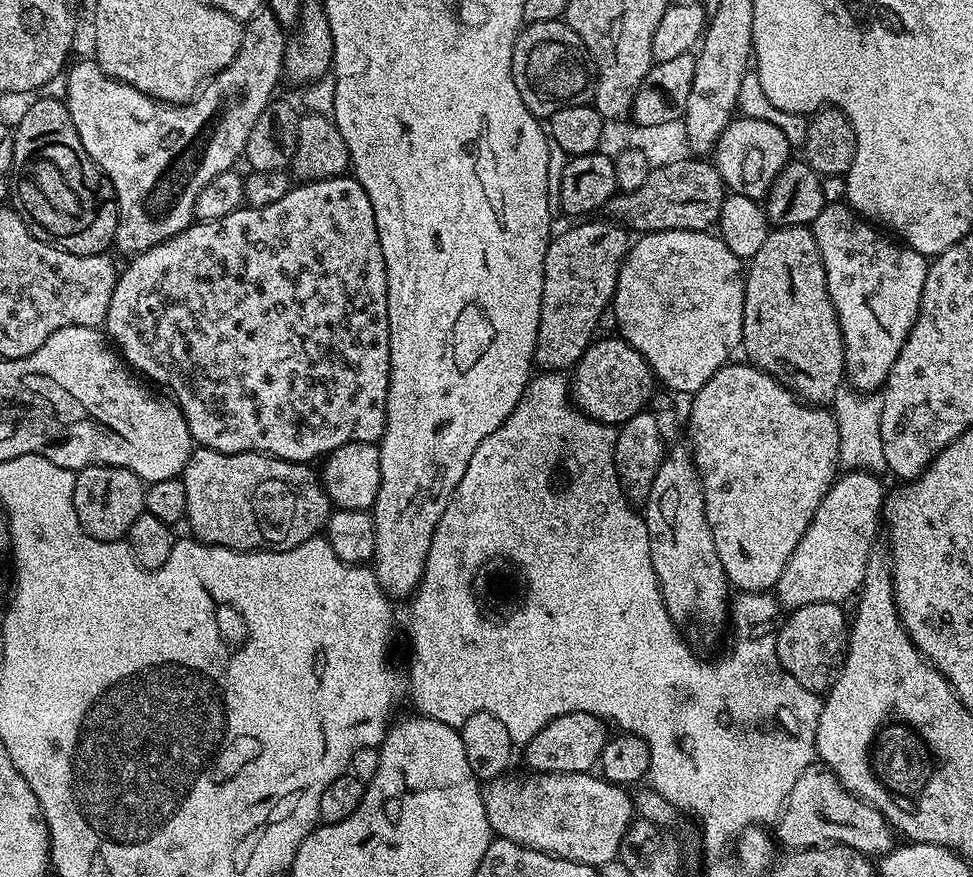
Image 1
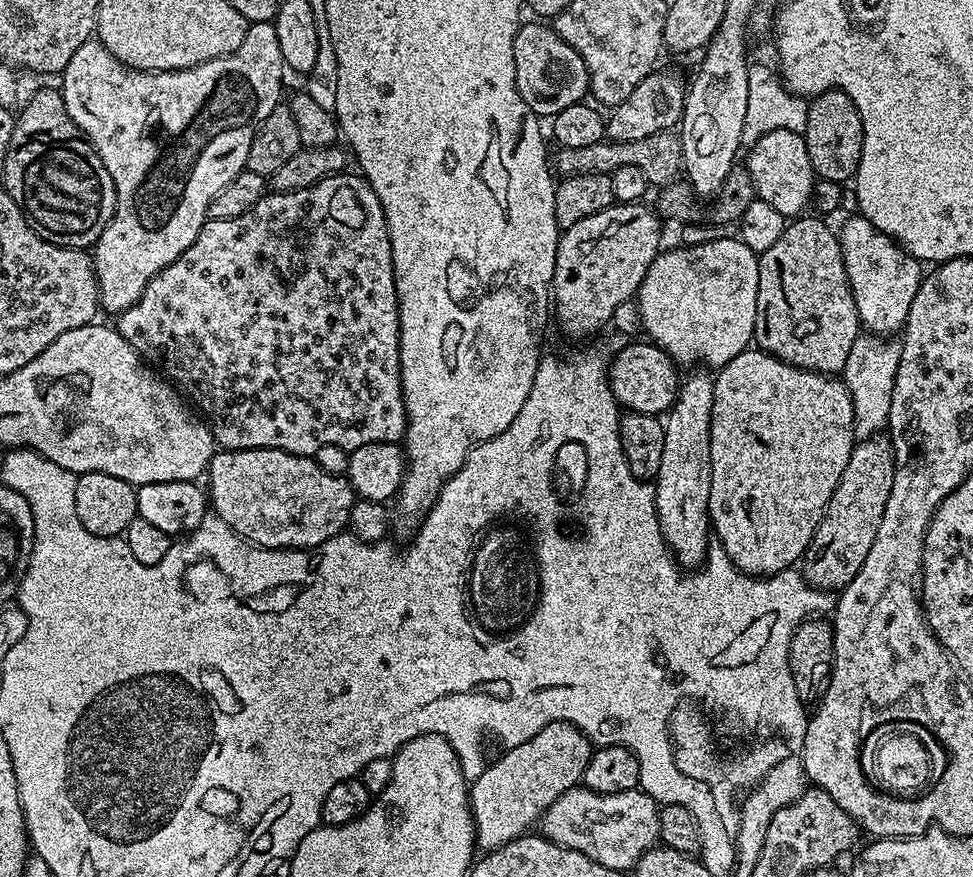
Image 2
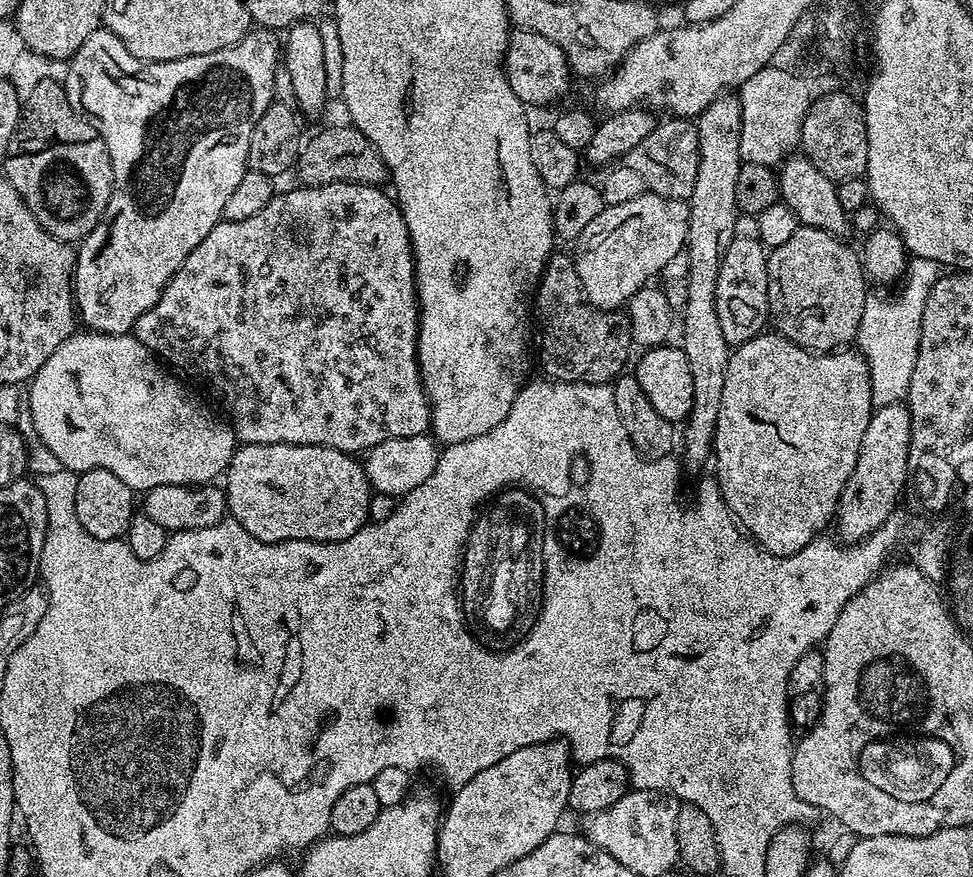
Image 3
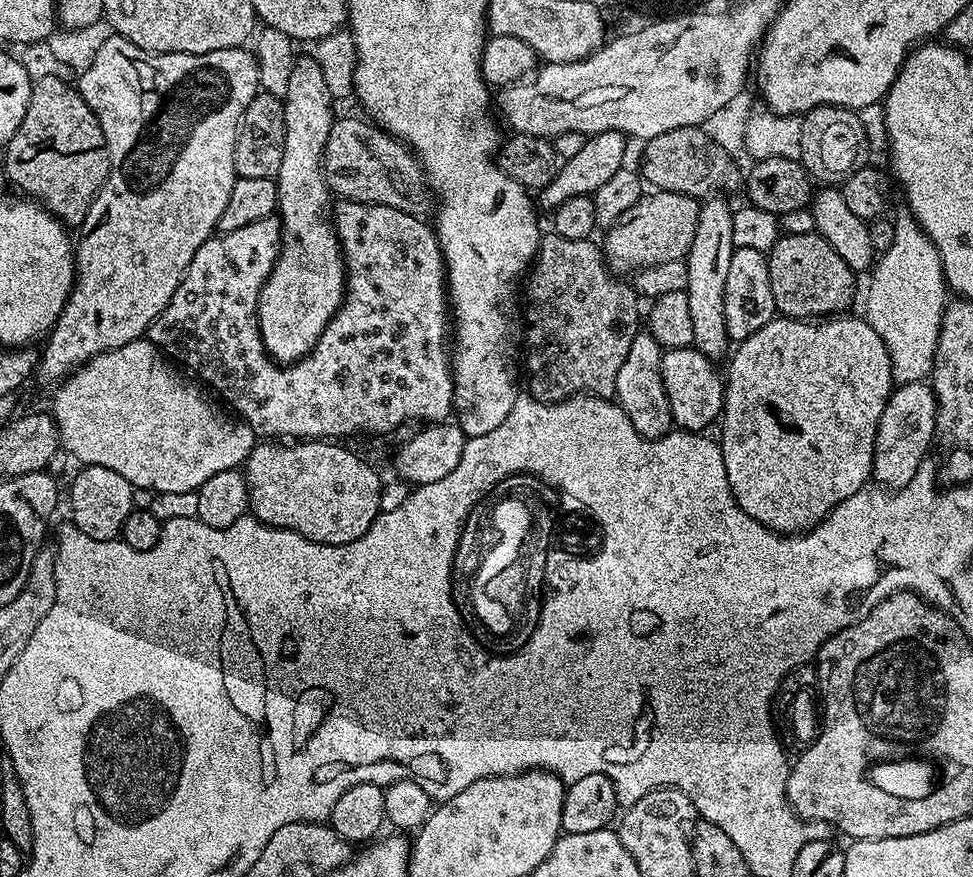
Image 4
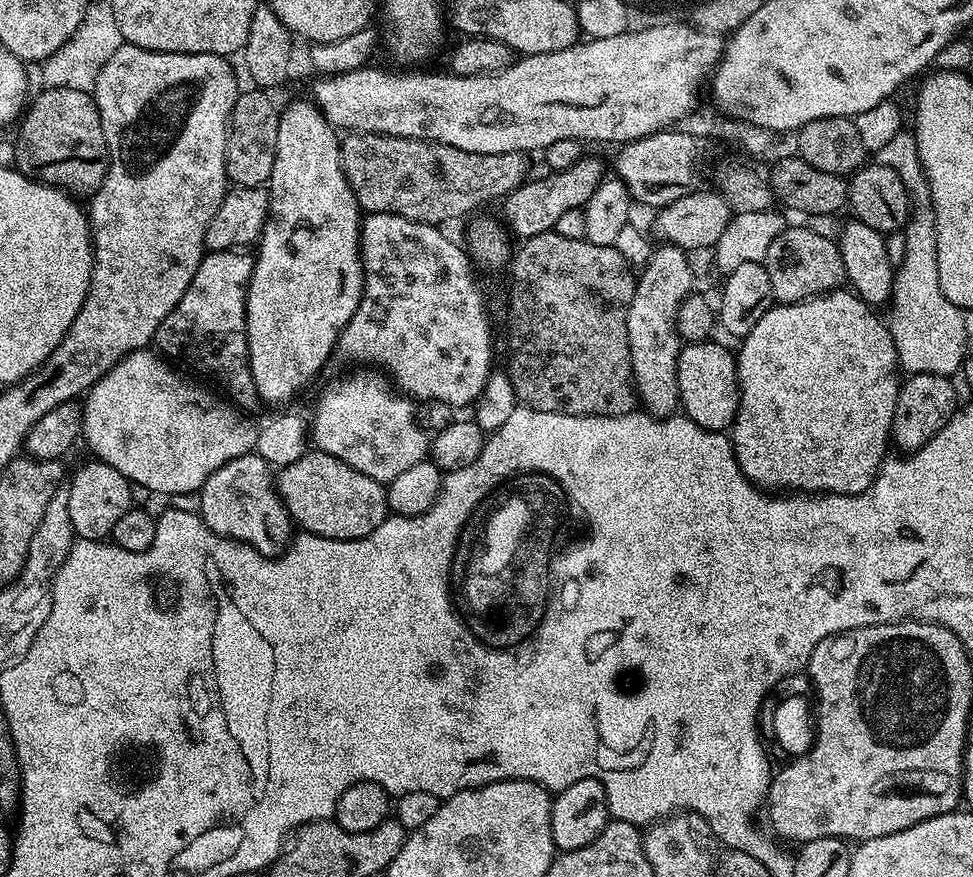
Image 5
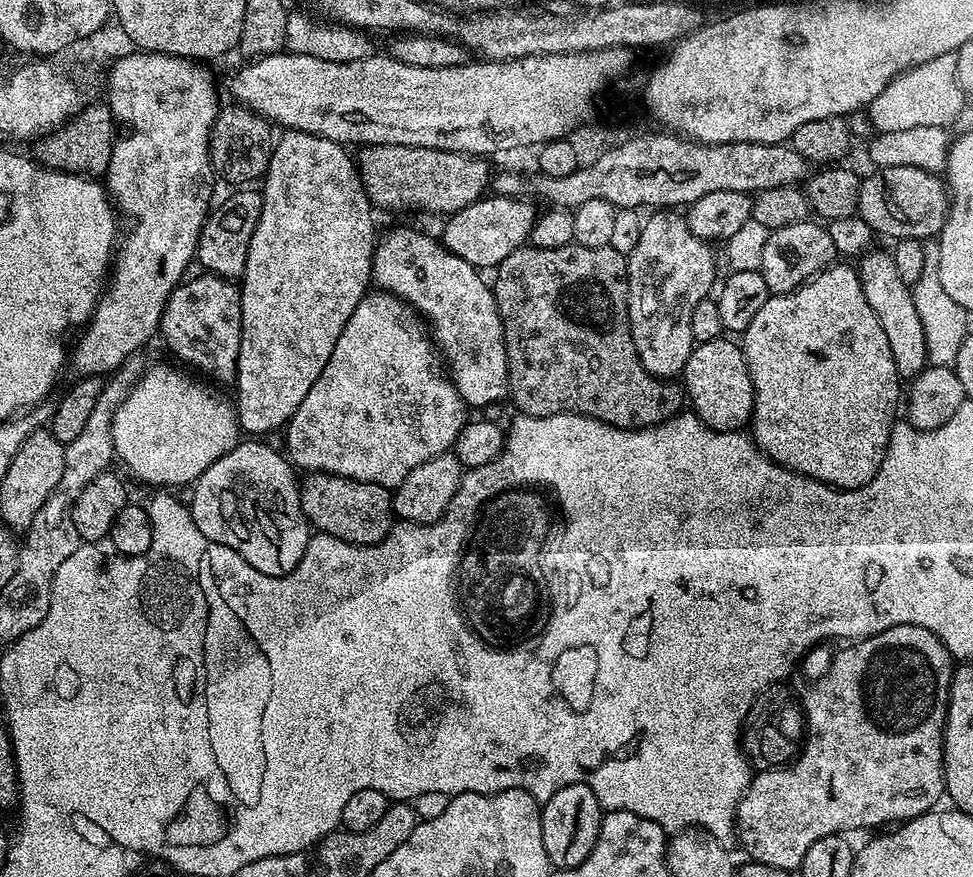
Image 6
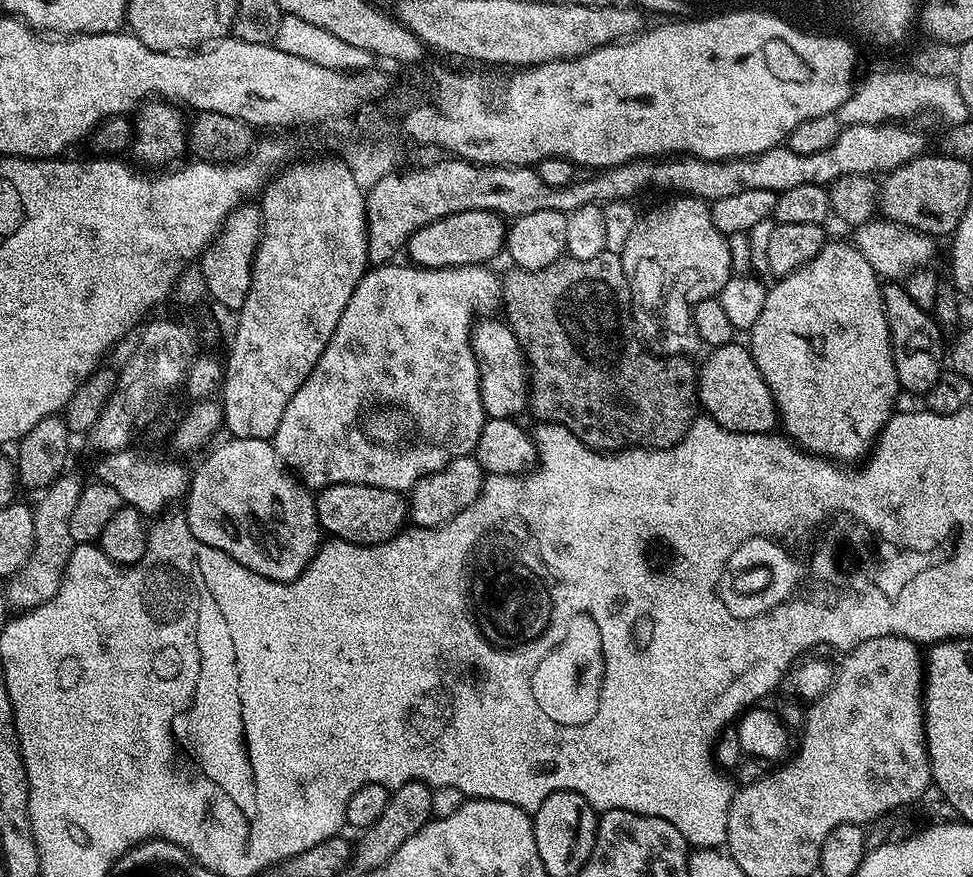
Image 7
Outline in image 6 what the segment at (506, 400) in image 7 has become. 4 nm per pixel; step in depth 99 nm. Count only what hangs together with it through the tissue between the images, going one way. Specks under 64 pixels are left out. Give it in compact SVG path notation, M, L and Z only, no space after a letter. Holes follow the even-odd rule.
M416 228L390 229L377 239L372 252L371 283L399 296L432 323L430 332L446 361L451 382L472 410L496 404L508 396L508 363L500 311L495 291L480 276L483 275L473 264L458 258L437 237L435 240Z

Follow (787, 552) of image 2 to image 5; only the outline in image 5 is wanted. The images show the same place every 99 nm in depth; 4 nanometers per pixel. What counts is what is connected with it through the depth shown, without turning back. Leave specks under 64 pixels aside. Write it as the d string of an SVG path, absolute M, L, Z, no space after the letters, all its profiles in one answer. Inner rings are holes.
M833 290L810 300L800 300L797 304L777 303L769 308L762 318L739 341L740 352L736 356L736 373L740 379L740 405L730 429L732 449L740 467L740 473L761 490L787 490L792 494L839 494L853 496L866 490L873 482L880 465L886 459L890 448L894 410L902 383L898 371L894 338L888 333L888 325L875 316L873 305L861 300L851 290Z

